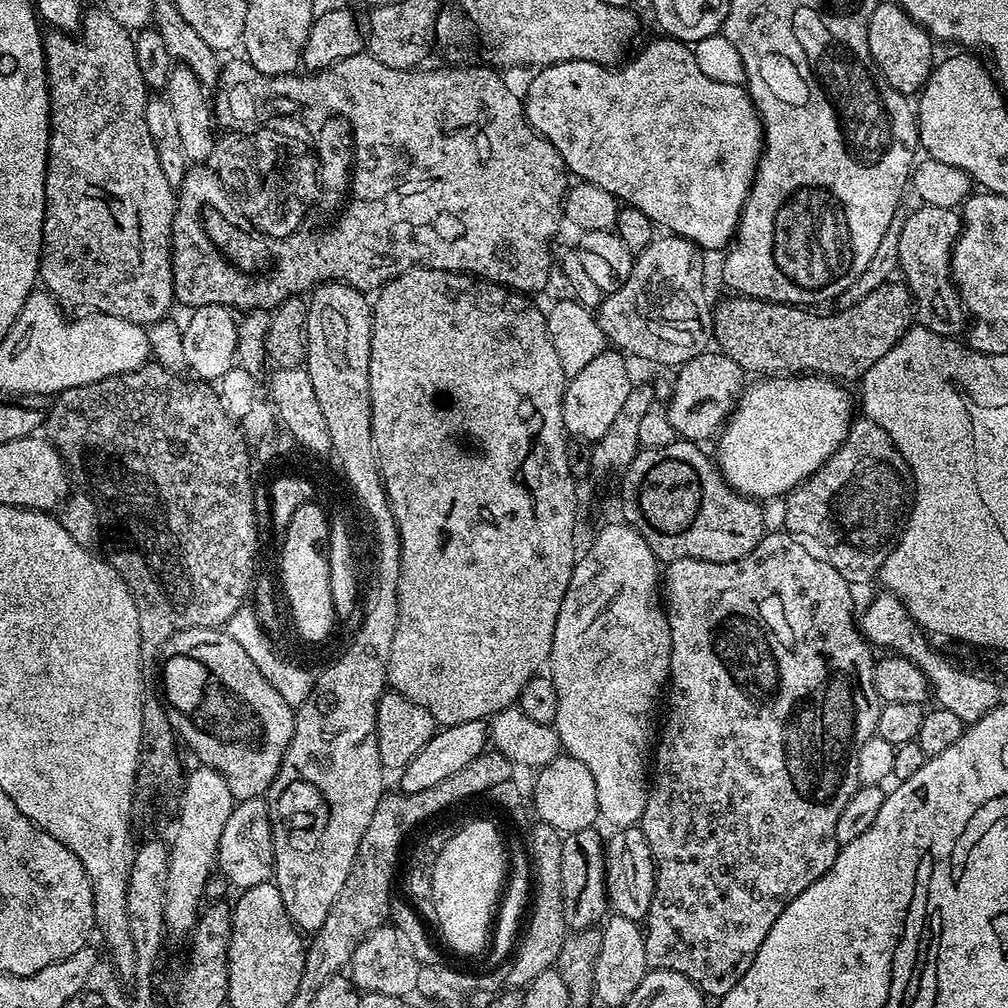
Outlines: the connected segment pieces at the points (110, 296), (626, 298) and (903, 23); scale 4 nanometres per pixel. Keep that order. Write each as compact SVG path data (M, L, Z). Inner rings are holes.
M99 6L83 13L78 34L49 31L44 36L44 69L48 72L48 161L44 174L44 221L42 222L42 246L40 247L40 275L43 287L69 309L104 312L107 316L121 316L131 324L149 326L165 319L174 305L172 281L172 219L176 217L177 193L166 182L162 165L158 163L158 150L154 150L154 138L146 126L146 102L149 91L138 70L138 58L134 54L134 36L123 28L110 14Z
M664 234L653 240L650 246L646 246L646 250L642 250L635 259L633 259L632 273L628 275L627 282L618 290L607 293L600 301L598 319L605 337L607 337L611 343L613 340L613 342L616 343L613 345L627 355L638 355L641 358L650 358L651 361L666 363L669 366L685 364L694 359L695 356L701 356L703 352L709 351L710 341L714 336L714 308L711 303L708 305L708 292L704 289L704 264L700 261L700 256L702 256L701 249L695 247L691 240L687 240L681 236Z
M882 2L878 10L870 14L868 41L874 62L880 67L886 82L894 86L894 90L905 94L916 94L923 89L934 67L934 59L932 60L934 40L906 9L901 8L896 2L892 4Z

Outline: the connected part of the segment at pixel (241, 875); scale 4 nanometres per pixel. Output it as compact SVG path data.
M263 799L242 800L233 807L230 818L226 818L226 830L222 830L220 845L216 851L216 861L218 871L228 879L229 885L233 889L243 890L253 888L259 884L269 883L273 879L276 867L276 855L274 854L274 842L272 833L274 825L268 819L268 806Z

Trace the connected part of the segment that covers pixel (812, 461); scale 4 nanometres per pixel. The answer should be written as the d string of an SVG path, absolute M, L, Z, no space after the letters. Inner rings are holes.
M777 374L761 379L761 384L756 384L753 388L745 387L741 391L735 405L735 411L729 415L726 423L723 425L722 431L719 433L718 439L715 441L716 452L715 459L718 461L720 472L724 475L728 485L734 491L739 492L742 496L755 498L757 501L765 502L771 496L787 497L793 488L797 488L808 480L825 462L842 446L842 442L848 436L848 430L852 426L854 413L852 413L852 400L848 397L848 392L844 389L843 383L837 382L835 379L829 378L824 374Z

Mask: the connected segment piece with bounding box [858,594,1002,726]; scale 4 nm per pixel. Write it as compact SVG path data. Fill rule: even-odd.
M883 594L876 596L868 604L868 609L858 620L858 627L864 634L865 641L869 645L875 646L880 650L887 650L889 653L905 656L918 670L922 670L928 679L928 686L935 703L939 707L958 714L962 718L965 726L978 722L990 714L1002 702L1000 688L992 680L987 680L984 676L975 676L972 672L967 672L964 668L959 668L952 660L947 660L940 652L932 649L929 637L923 628L916 623L904 602L897 596ZM877 644L877 645L876 645Z

